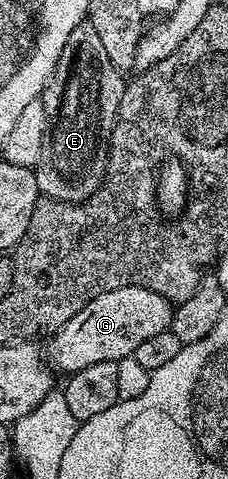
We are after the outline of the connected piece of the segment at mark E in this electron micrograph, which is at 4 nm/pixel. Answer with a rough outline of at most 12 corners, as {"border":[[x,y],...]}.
{"border":[[96,30],[68,34],[40,97],[47,200],[106,178],[127,81]]}

